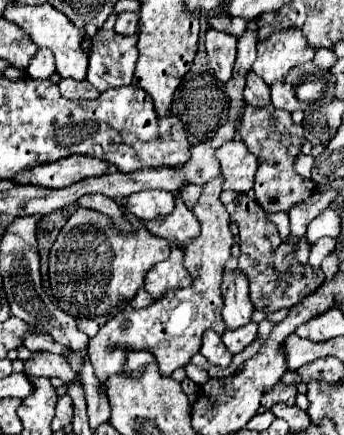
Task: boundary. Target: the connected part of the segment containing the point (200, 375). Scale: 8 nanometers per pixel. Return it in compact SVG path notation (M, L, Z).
M189 363L185 369L187 369L187 377L189 377L191 381L195 381L197 385L203 385L203 383L207 383L207 377L209 377L209 373L207 373L203 367L197 367L197 365Z

